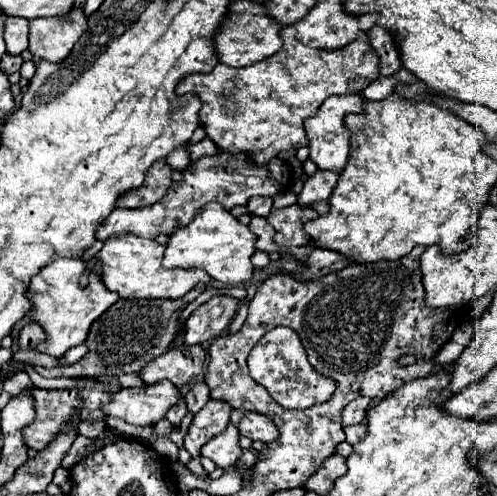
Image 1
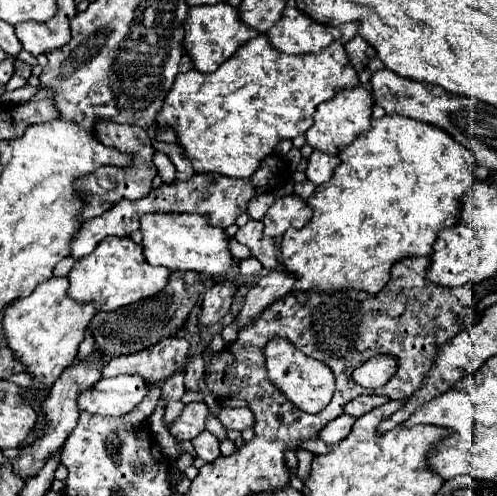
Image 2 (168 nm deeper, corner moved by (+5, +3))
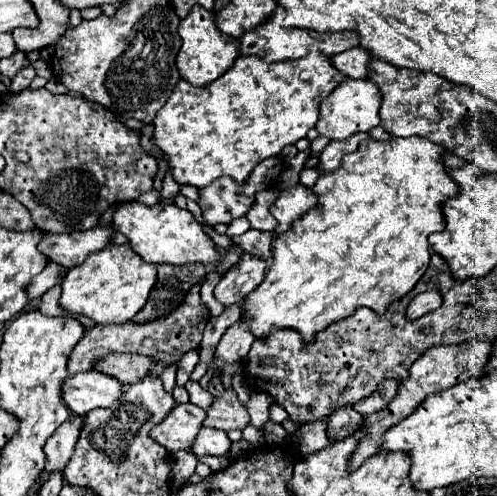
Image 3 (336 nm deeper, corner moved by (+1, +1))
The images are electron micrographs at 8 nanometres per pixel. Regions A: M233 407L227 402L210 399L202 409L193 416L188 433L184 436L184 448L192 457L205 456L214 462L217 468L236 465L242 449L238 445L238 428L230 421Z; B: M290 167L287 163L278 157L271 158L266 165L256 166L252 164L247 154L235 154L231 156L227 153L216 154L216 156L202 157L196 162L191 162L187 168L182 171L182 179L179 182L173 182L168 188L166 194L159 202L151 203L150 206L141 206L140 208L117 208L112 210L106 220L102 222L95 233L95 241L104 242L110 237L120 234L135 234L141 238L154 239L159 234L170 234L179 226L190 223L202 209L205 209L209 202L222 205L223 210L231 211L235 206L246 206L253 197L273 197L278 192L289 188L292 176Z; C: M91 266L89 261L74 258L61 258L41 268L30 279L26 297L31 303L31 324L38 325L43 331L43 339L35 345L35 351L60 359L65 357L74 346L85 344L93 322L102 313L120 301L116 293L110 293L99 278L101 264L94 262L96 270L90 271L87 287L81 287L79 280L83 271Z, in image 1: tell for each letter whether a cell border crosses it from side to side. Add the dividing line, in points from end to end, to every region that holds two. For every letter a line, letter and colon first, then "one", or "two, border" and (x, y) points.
A: two, border (229, 420), (225, 428), (200, 449), (201, 454)
B: one
C: one

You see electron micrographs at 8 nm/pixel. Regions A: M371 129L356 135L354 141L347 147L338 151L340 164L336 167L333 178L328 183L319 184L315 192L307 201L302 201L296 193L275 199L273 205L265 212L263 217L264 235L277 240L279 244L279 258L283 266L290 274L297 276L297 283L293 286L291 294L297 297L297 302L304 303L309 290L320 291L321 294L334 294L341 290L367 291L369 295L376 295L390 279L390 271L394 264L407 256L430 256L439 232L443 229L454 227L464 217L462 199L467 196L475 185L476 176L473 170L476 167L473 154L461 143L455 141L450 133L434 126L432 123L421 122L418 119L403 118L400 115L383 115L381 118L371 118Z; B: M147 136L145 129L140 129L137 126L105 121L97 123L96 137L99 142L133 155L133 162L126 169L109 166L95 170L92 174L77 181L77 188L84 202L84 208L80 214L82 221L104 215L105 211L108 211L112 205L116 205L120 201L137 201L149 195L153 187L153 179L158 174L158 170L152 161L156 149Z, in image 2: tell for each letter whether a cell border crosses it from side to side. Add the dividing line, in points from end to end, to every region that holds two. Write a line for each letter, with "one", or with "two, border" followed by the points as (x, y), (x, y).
A: two, border (306, 201), (311, 209), (310, 218), (301, 228), (290, 228), (277, 241)
B: one

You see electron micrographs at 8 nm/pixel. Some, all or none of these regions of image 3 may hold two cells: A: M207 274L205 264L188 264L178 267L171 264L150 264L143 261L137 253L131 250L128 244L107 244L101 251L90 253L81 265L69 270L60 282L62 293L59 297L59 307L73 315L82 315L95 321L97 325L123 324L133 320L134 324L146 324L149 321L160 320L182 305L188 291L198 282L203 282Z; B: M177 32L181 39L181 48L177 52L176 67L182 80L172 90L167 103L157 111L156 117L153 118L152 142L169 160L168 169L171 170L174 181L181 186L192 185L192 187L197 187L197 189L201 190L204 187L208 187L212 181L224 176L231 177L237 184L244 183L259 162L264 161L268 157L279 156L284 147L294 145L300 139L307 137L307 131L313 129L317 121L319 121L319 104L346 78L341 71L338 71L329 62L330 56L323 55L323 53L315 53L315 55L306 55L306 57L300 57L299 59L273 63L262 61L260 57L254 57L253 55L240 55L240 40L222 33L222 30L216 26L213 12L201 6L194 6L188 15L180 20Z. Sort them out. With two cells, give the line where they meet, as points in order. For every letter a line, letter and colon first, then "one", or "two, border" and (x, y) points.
A: two, border (157, 266), (156, 278), (148, 292), (146, 301), (134, 315), (133, 319)
B: two, border (240, 55), (217, 78), (204, 86), (195, 86), (187, 80), (182, 80)

